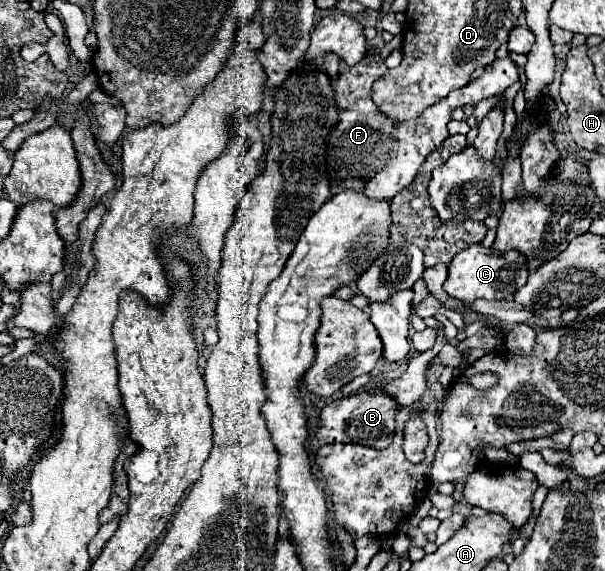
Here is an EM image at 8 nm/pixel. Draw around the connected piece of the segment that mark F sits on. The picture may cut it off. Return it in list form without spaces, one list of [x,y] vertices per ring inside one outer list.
[[[495,59],[483,75],[473,79],[469,85],[451,91],[437,105],[425,109],[421,117],[415,117],[413,121],[393,121],[385,117],[385,113],[377,111],[377,105],[373,105],[373,99],[369,97],[371,87],[379,79],[379,73],[383,73],[383,69],[385,61],[359,61],[357,65],[353,65],[353,69],[345,69],[345,65],[339,65],[335,97],[343,113],[327,145],[327,165],[329,175],[333,177],[331,187],[337,185],[363,189],[367,197],[373,199],[395,197],[403,187],[413,183],[417,169],[423,165],[425,157],[449,137],[445,127],[447,121],[451,121],[451,113],[455,109],[465,107],[467,103],[477,103],[481,99],[493,97],[495,93],[501,93],[509,85],[519,81],[517,65],[511,59]]]

